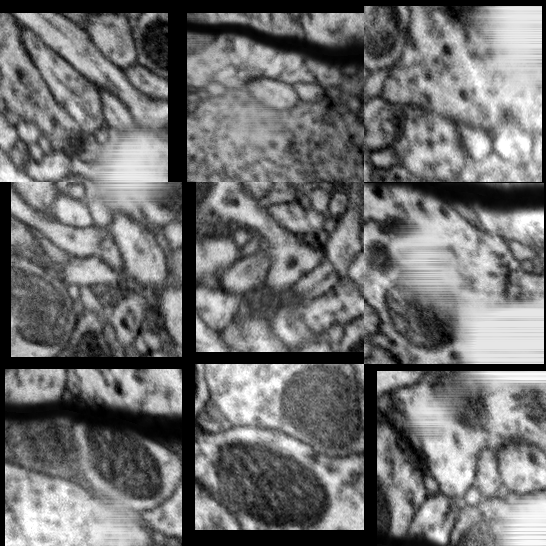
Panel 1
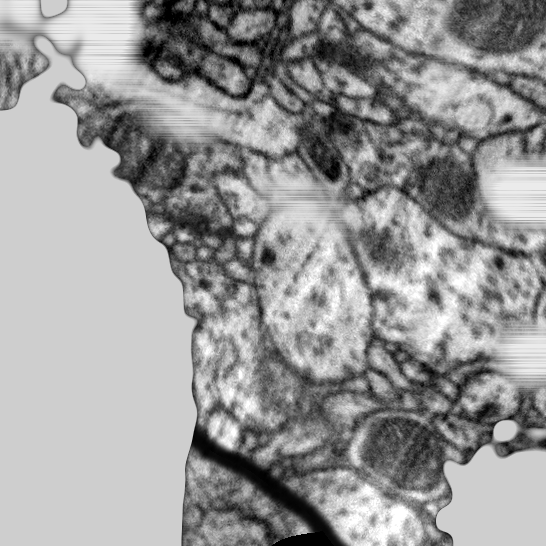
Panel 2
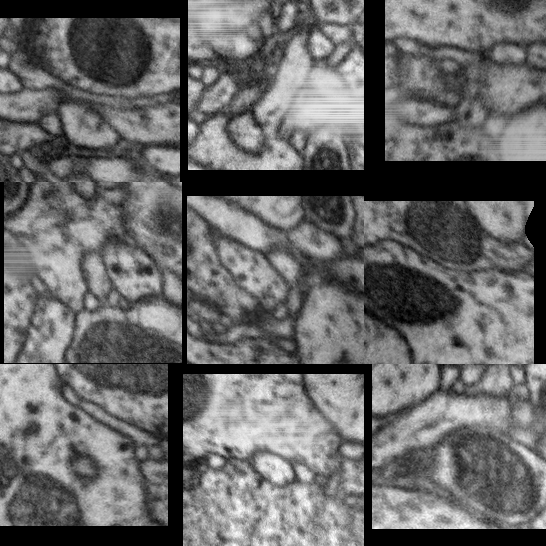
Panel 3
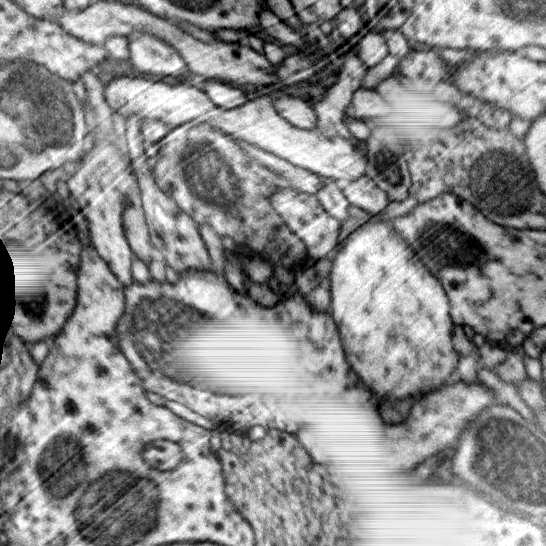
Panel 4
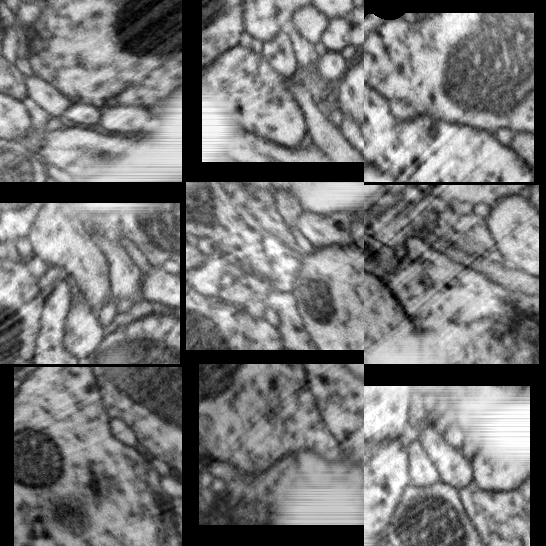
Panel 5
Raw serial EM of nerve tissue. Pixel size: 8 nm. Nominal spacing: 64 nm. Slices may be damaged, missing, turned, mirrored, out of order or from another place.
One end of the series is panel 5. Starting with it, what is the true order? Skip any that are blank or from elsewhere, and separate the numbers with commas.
5, 2, 4, 3, 1

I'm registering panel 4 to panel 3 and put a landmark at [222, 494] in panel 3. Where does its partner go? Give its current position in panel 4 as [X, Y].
[262, 459]

